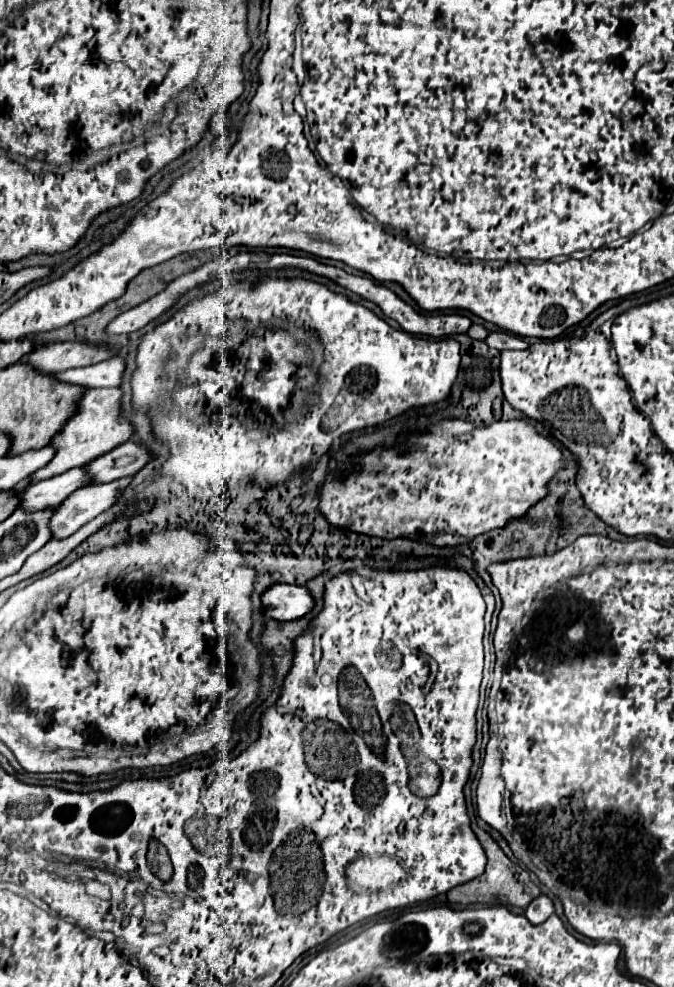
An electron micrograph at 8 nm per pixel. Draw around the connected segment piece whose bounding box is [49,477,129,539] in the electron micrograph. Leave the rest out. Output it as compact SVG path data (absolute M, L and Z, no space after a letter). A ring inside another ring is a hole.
M129 477L73 491L63 503L53 507L53 517L49 519L51 539L67 539L85 523L105 513L113 505L113 499L117 499L117 491L121 491L127 481Z

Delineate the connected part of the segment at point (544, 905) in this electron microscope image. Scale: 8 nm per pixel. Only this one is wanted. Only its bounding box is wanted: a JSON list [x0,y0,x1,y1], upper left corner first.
[525,895,553,925]

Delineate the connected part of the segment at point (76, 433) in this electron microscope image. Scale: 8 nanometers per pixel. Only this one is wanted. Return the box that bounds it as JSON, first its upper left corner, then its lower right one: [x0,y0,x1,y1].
[27,387,133,483]

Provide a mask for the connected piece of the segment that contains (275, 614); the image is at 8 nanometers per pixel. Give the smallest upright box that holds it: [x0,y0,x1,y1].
[261,583,313,621]

